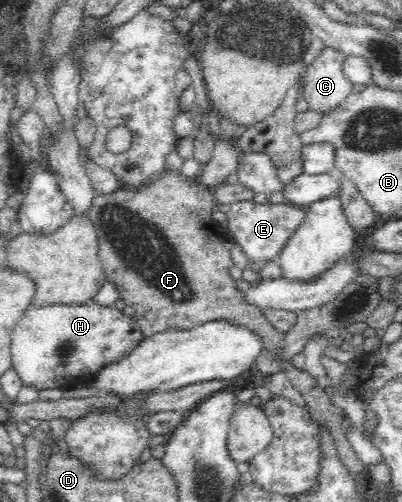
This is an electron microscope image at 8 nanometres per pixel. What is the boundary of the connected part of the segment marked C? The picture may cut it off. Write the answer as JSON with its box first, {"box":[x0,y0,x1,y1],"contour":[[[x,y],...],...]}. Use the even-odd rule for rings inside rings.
{"box":[301,46,353,113],"contour":[[[324,46],[308,65],[301,76],[305,82],[301,97],[308,102],[309,109],[328,113],[352,93],[353,83],[343,72],[345,59],[346,54],[340,50]]]}

